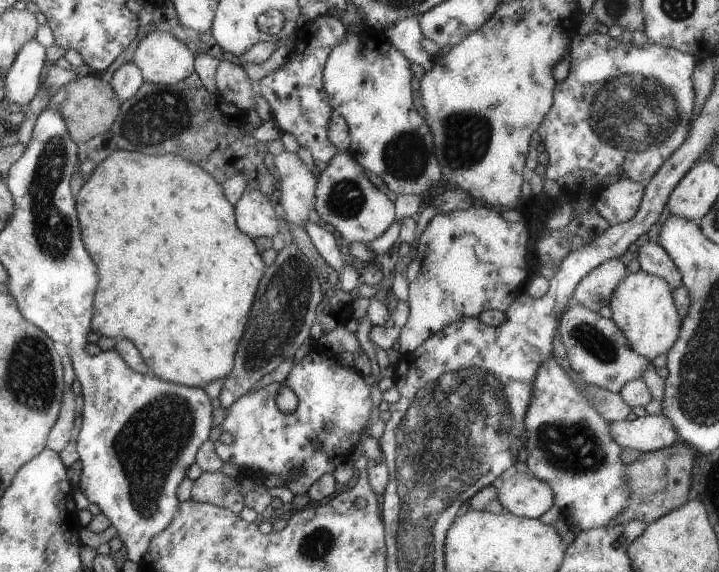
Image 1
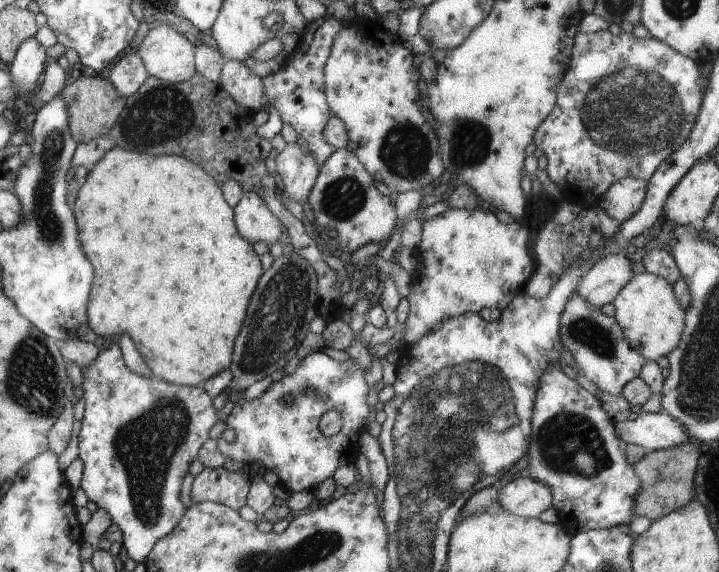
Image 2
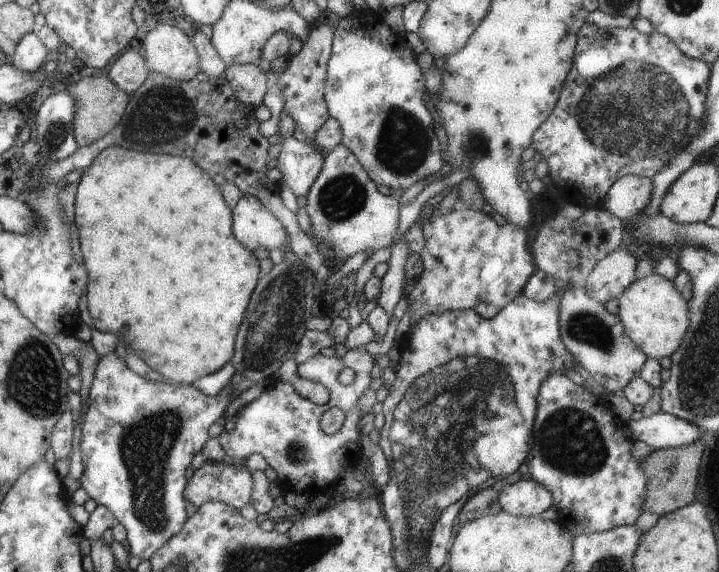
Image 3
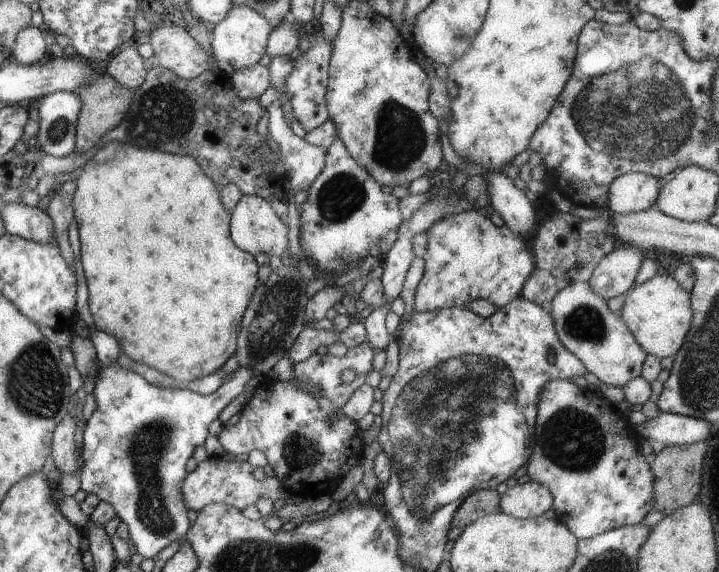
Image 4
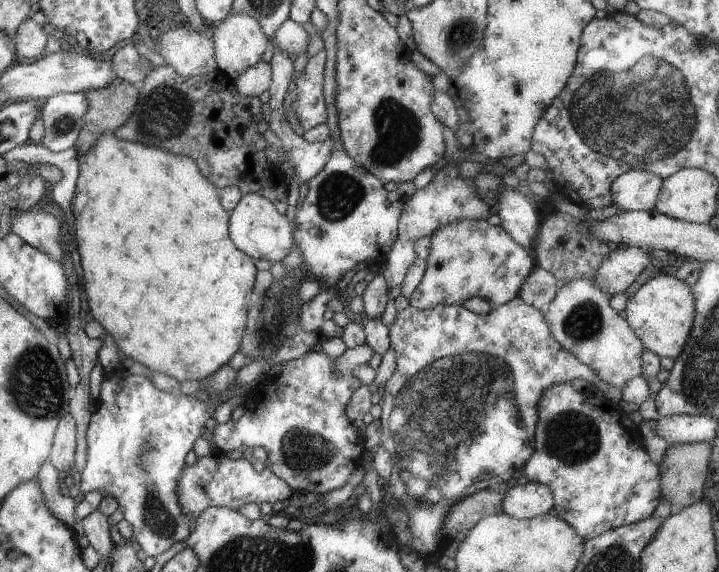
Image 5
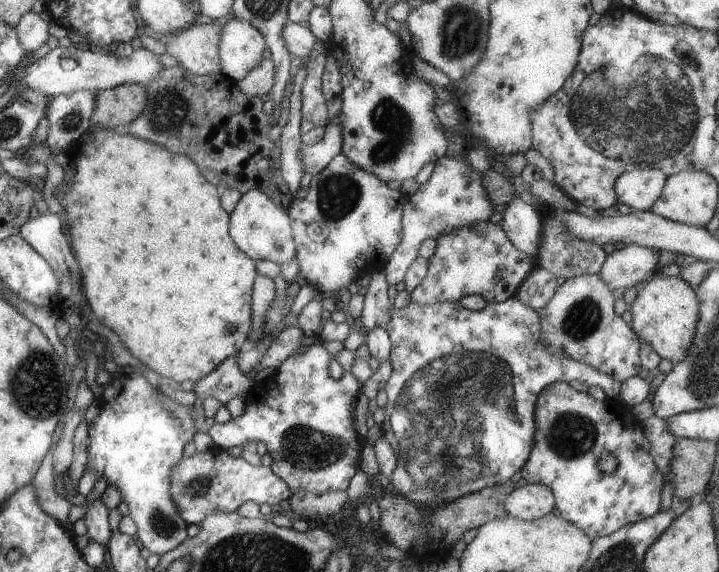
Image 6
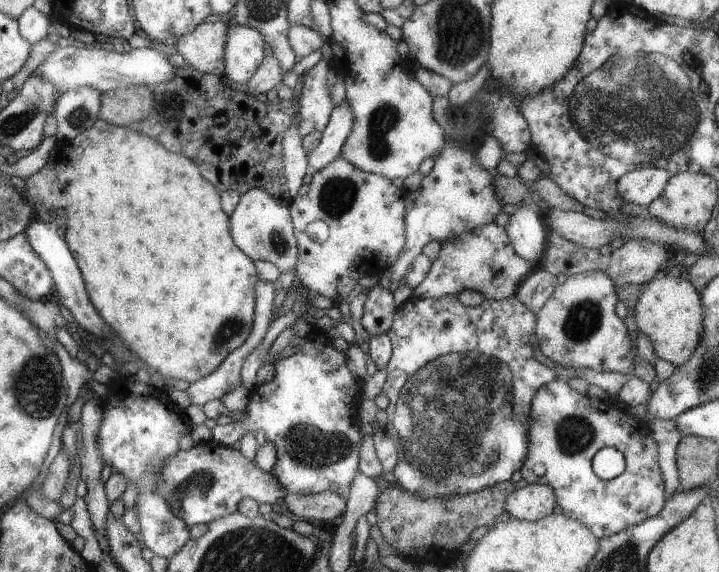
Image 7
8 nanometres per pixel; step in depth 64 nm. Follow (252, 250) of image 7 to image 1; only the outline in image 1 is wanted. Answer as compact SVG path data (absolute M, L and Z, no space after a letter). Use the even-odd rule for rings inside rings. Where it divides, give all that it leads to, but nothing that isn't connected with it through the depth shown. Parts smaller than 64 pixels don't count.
M245 189L245 192L241 194L239 200L234 204L234 215L237 228L243 234L249 236L250 239L257 238L257 236L271 238L279 230L280 216L278 209L257 189Z

